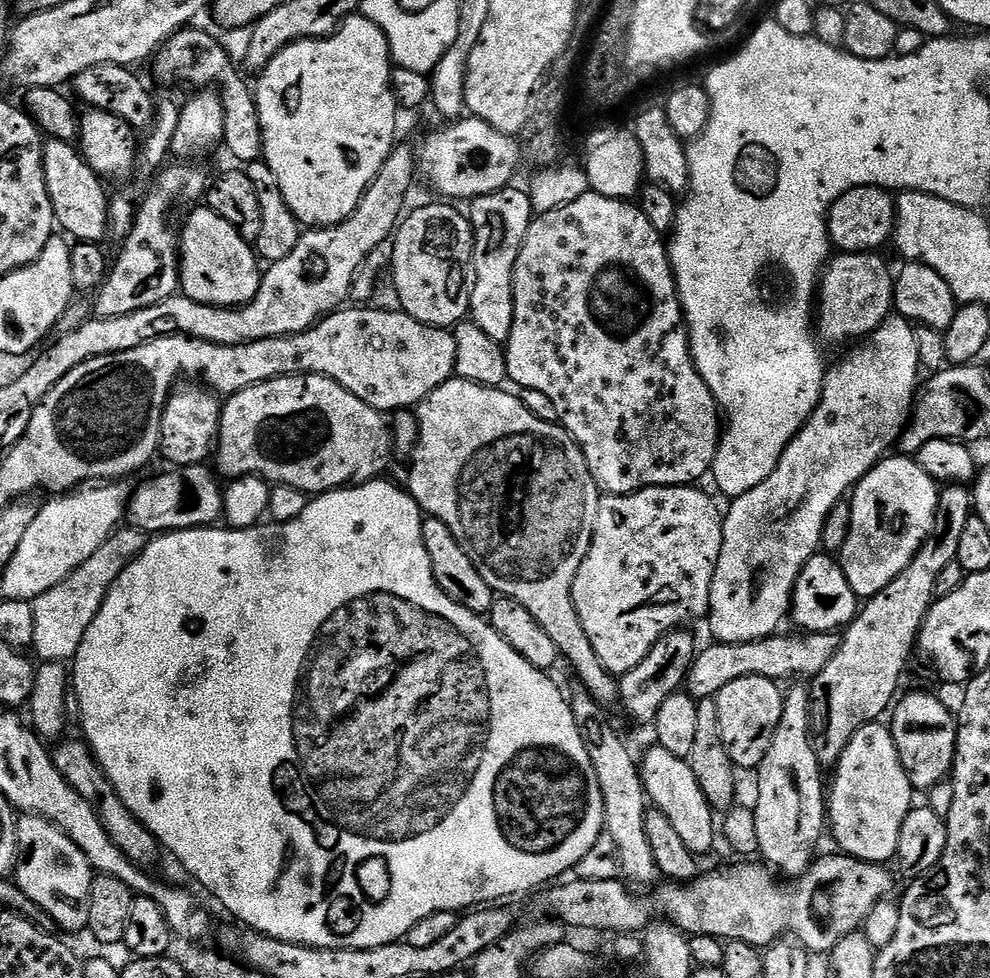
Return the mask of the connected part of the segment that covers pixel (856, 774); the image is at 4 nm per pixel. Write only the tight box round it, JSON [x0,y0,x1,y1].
[826,722,914,865]

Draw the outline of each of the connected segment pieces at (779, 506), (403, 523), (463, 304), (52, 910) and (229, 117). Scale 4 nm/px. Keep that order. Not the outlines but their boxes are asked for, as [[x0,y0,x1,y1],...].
[[706,315,922,644],[70,478,604,952],[390,202,472,329],[14,814,94,932],[154,26,264,165]]

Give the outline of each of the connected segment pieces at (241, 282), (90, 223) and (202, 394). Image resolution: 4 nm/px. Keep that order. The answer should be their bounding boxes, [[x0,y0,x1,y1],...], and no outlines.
[[179,206,262,308],[44,139,110,244],[158,383,221,468]]

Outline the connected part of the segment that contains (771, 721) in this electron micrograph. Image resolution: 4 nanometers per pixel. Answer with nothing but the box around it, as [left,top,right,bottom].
[715,676,785,769]

